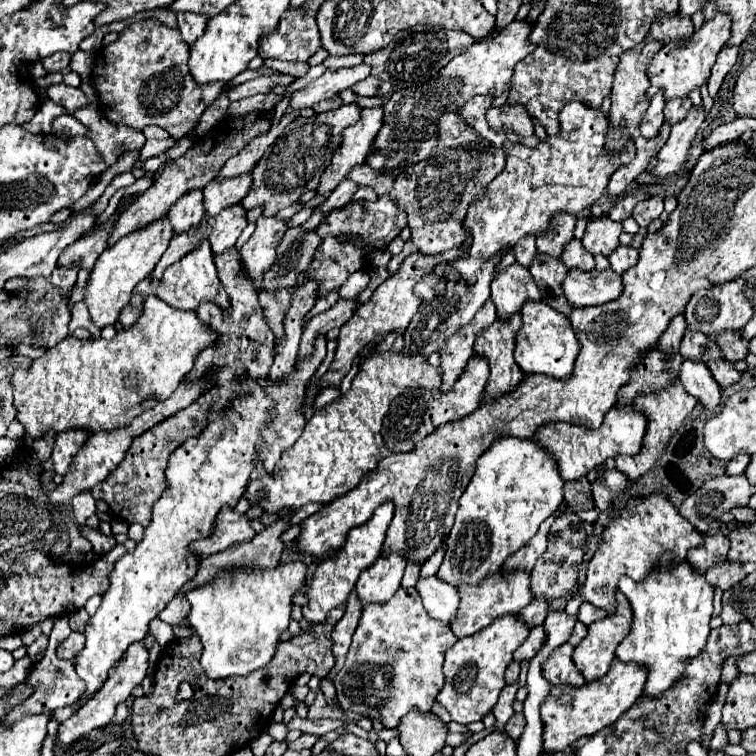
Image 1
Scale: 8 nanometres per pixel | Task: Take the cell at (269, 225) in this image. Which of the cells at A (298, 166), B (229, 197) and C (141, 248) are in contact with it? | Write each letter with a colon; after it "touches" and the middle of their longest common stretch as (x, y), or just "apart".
A: touches (268, 217)
B: apart
C: apart

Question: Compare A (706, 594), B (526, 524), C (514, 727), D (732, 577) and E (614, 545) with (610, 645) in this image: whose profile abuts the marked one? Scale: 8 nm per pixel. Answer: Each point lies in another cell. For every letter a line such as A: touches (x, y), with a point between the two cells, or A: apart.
A: touches (632, 618)
B: apart
C: apart
D: apart
E: touches (615, 604)

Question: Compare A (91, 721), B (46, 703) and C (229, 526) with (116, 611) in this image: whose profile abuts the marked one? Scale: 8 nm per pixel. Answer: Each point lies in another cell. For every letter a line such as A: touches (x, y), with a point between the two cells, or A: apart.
A: touches (115, 663)
B: touches (79, 678)
C: touches (211, 533)

